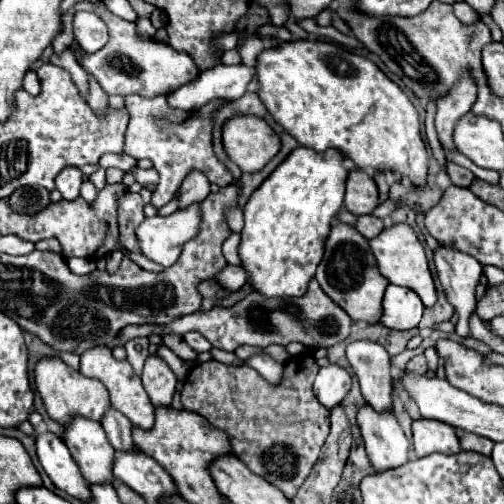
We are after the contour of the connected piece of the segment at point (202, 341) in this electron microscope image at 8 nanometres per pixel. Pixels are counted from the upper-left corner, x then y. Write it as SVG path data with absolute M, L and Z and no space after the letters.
M188 332L186 336L182 336L184 340L186 340L186 344L188 346L192 346L196 352L206 352L206 350L210 350L212 346L210 346L210 342L200 334L200 332Z

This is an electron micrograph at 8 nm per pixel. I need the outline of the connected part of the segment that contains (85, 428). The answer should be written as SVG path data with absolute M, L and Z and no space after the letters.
M78 416L64 428L64 442L90 484L114 482L114 448L98 422Z

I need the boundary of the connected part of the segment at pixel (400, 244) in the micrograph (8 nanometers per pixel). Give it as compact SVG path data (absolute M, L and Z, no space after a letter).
M394 224L390 228L386 228L384 232L380 232L376 238L368 240L372 254L376 258L378 270L380 274L396 286L406 286L410 290L414 290L420 298L424 306L432 306L436 302L436 288L434 288L434 280L428 268L428 260L424 254L424 246L418 240L418 236L414 234L414 230L408 224Z

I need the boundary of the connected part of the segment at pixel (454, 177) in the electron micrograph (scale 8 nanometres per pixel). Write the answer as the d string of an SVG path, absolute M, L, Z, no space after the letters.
M448 162L448 176L450 176L454 186L462 186L462 188L468 188L476 178L470 170L466 170L466 168L458 166L458 164L452 164L452 162Z

